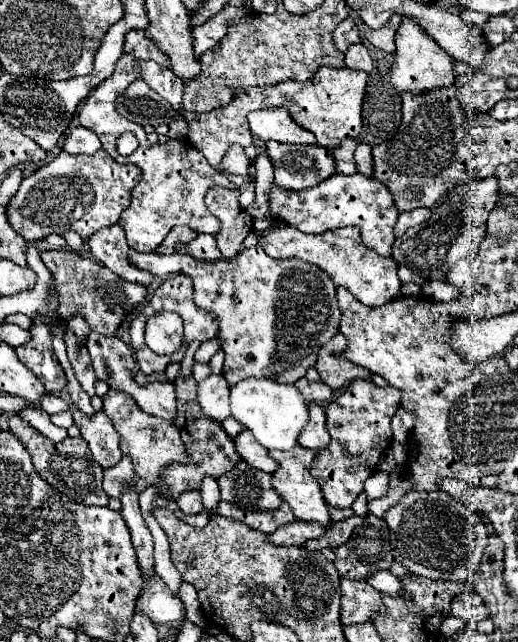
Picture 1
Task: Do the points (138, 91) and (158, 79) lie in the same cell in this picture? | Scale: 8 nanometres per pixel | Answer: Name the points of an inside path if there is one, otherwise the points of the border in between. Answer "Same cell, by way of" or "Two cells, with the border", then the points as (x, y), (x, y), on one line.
Two cells, with the border (141, 78), (158, 95), (160, 95), (160, 97), (166, 99), (166, 101), (170, 103), (172, 109), (175, 109), (179, 113)

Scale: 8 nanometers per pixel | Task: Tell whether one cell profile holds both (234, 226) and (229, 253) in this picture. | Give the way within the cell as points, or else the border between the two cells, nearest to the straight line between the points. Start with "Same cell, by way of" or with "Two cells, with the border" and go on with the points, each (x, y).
Same cell, by way of (235, 240)

